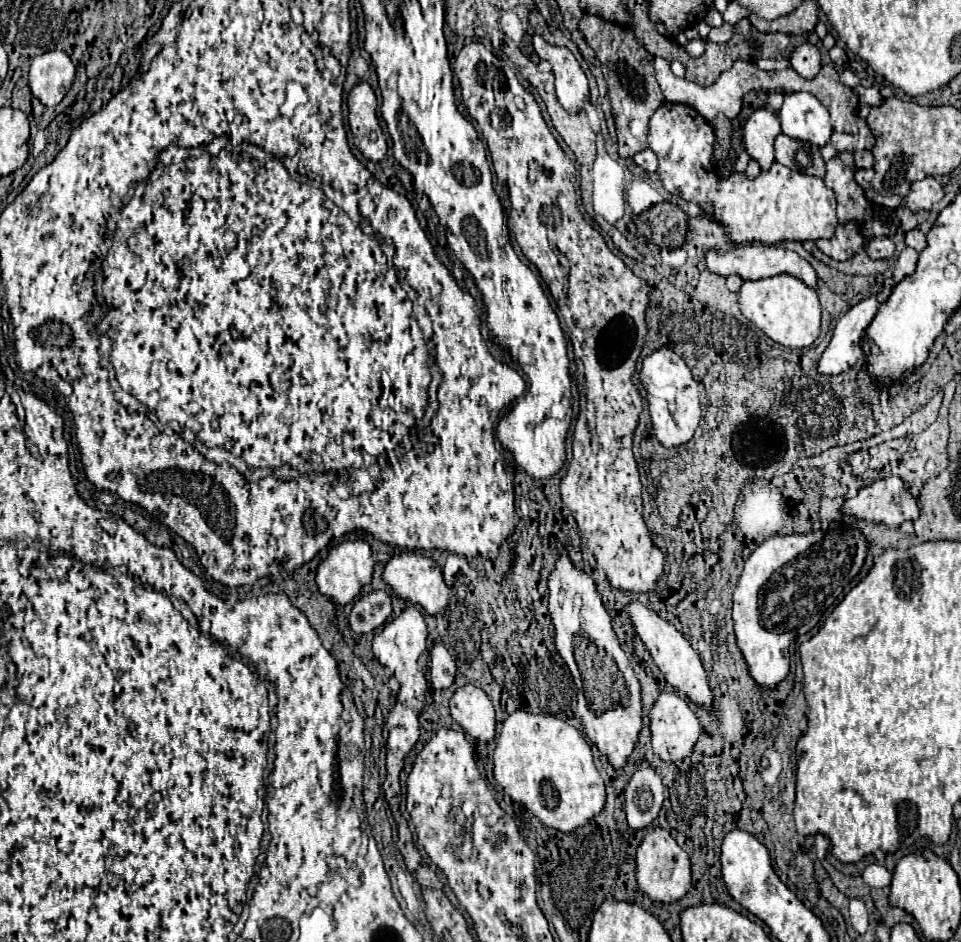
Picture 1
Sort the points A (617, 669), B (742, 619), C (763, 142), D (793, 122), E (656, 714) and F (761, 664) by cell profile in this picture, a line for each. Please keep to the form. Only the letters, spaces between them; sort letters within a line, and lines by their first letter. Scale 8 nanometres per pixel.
A
B F
C
D
E

